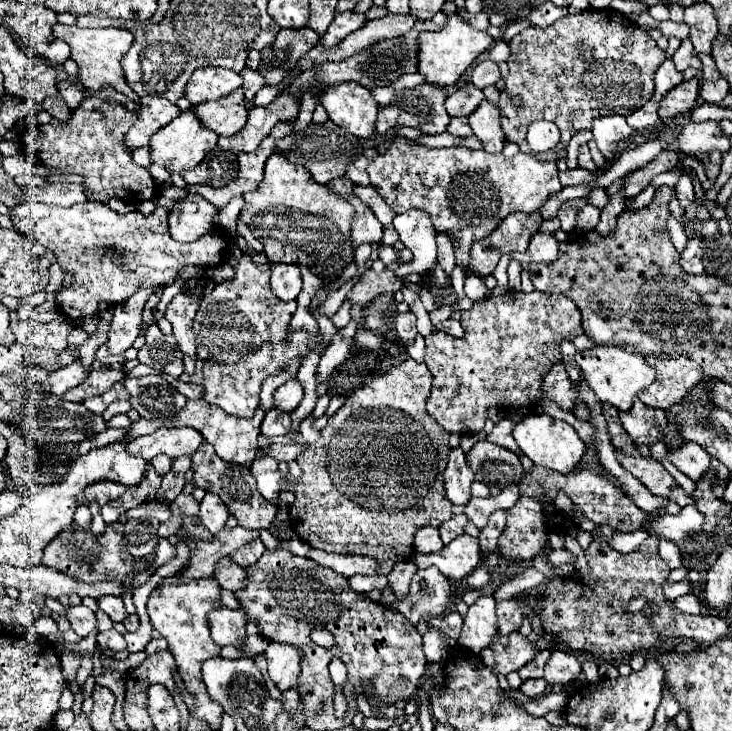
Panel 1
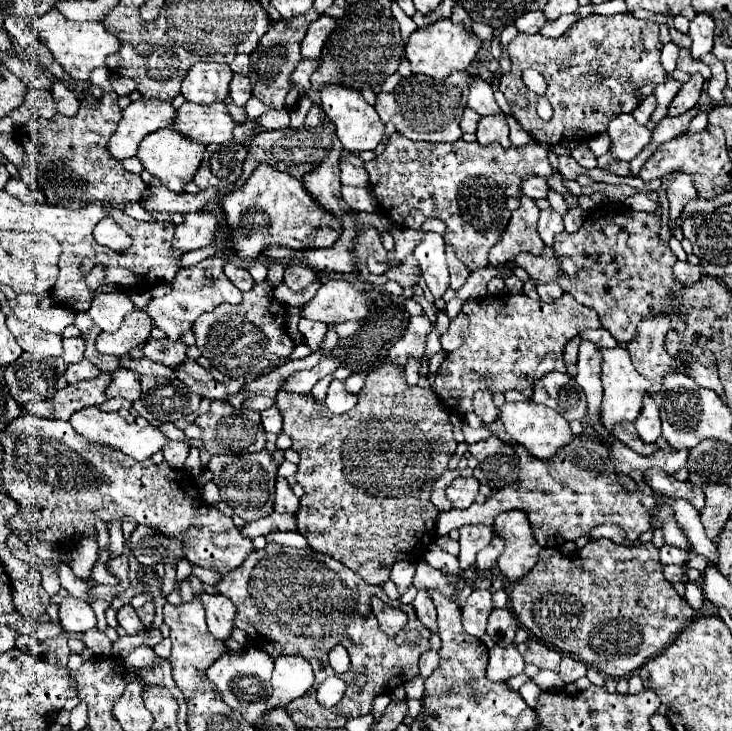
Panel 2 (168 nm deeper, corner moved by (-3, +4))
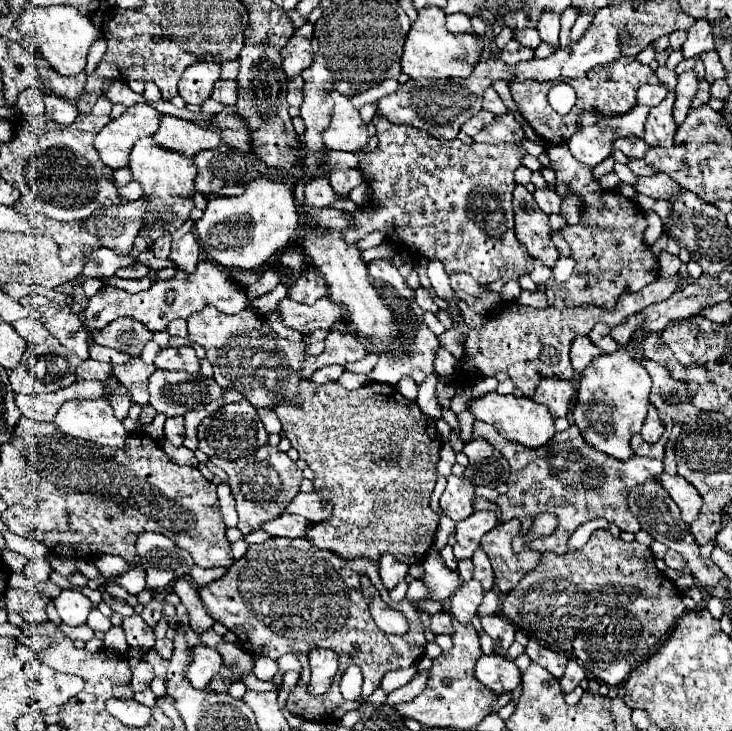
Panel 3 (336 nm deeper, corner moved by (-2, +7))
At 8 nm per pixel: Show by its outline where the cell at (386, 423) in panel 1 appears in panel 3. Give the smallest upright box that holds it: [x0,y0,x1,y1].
[274,380,442,564]

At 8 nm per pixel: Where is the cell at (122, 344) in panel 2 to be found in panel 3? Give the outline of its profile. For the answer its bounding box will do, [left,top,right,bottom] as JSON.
[94,316,152,356]

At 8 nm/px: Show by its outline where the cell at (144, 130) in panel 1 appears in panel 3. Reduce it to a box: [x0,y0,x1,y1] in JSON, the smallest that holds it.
[94,102,162,170]

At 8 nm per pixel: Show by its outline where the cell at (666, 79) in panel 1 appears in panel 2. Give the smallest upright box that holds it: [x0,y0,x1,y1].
[651,77,681,123]

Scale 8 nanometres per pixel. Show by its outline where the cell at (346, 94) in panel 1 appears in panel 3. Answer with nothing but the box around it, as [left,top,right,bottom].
[324,90,368,152]

